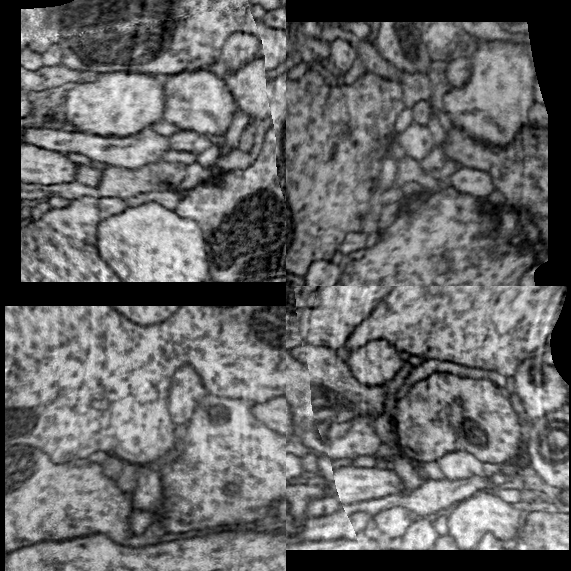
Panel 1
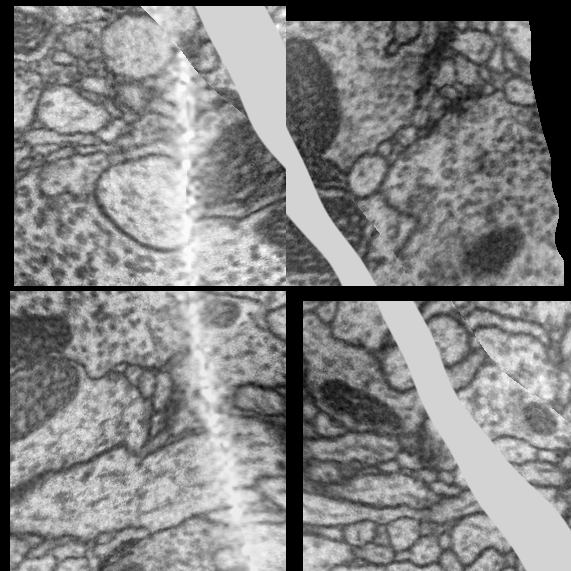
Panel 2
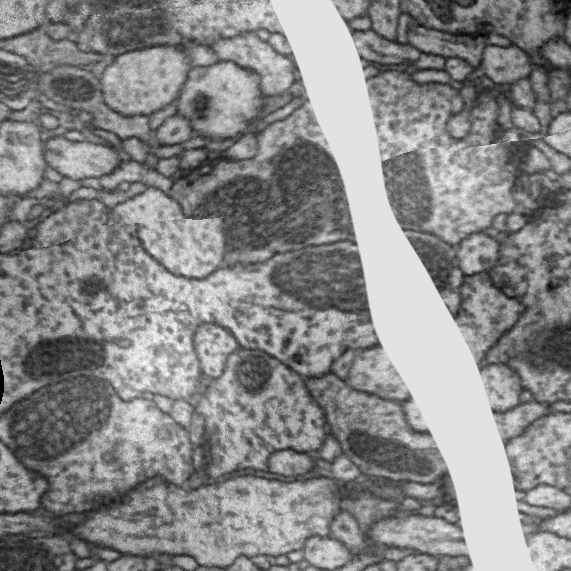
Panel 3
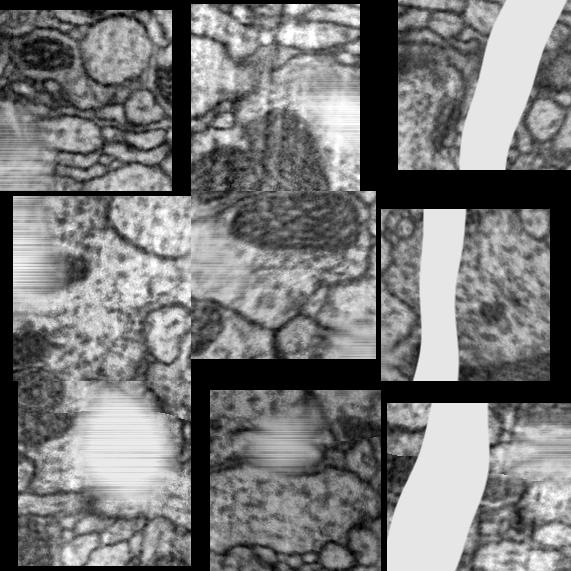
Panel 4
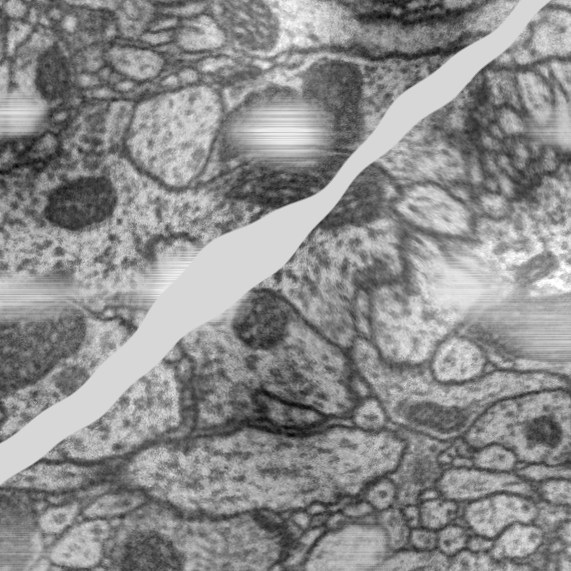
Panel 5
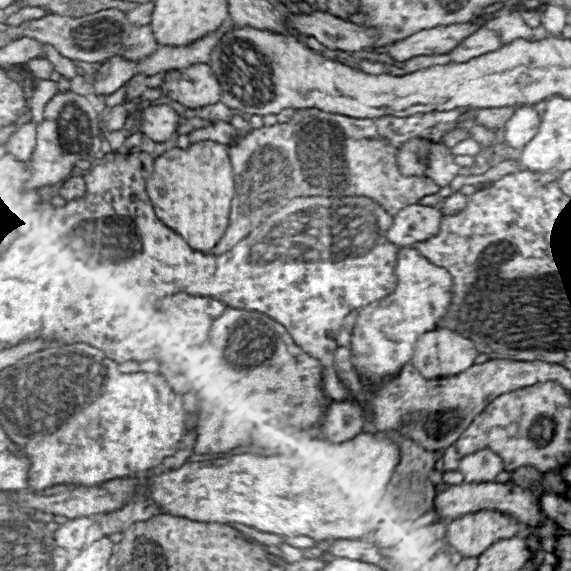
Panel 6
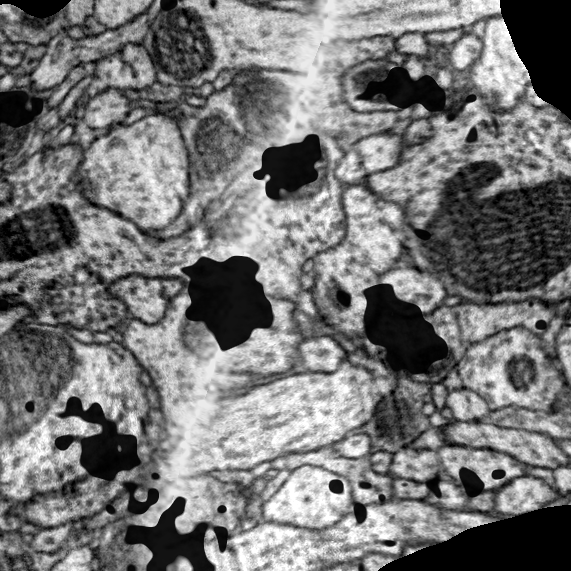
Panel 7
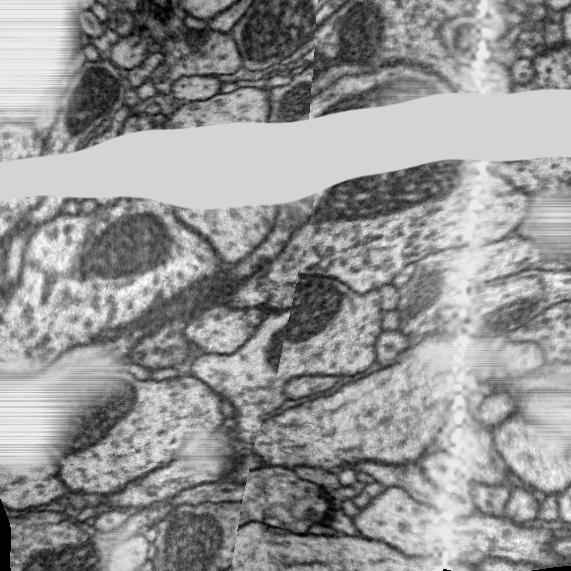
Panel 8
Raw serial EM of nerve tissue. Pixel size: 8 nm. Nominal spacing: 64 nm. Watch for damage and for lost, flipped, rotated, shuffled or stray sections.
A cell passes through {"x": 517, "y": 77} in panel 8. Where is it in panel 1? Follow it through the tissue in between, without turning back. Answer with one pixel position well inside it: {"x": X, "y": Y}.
{"x": 355, "y": 242}

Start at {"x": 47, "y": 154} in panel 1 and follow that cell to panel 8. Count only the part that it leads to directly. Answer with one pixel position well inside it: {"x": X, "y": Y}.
{"x": 193, "y": 89}

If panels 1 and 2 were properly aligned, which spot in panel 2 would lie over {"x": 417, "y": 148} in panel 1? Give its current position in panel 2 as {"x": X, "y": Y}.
{"x": 475, "y": 55}

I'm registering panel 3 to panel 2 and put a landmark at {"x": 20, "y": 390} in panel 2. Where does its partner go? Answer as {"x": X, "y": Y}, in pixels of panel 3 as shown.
{"x": 49, "y": 406}

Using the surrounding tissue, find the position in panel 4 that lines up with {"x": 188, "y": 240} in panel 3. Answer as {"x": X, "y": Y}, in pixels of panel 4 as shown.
{"x": 168, "y": 217}

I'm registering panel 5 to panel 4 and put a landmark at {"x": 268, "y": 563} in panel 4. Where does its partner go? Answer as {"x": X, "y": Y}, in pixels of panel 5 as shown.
{"x": 272, "y": 527}

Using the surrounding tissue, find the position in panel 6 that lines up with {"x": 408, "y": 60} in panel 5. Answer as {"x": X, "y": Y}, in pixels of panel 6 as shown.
{"x": 401, "y": 115}

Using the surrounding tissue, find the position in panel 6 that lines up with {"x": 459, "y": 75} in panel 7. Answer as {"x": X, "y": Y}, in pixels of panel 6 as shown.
{"x": 505, "y": 154}

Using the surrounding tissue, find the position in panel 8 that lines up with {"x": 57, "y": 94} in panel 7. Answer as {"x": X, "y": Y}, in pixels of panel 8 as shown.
{"x": 139, "y": 70}

